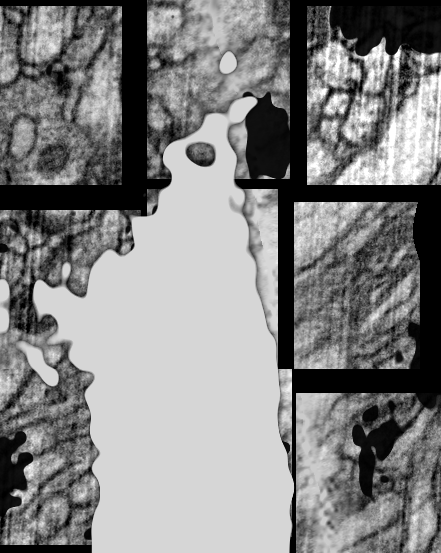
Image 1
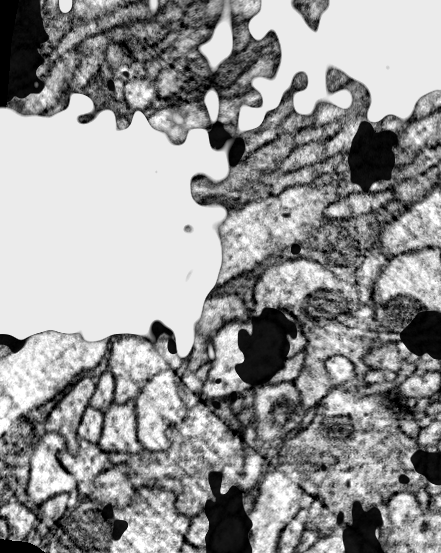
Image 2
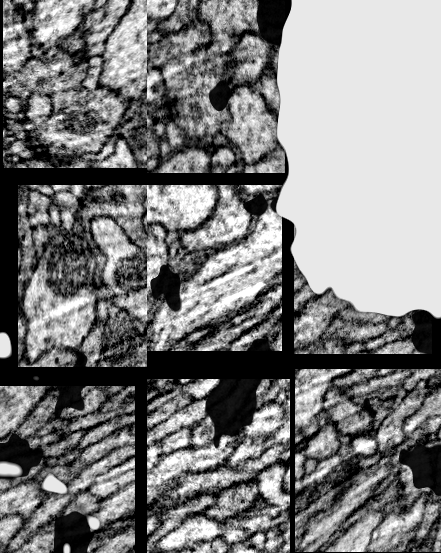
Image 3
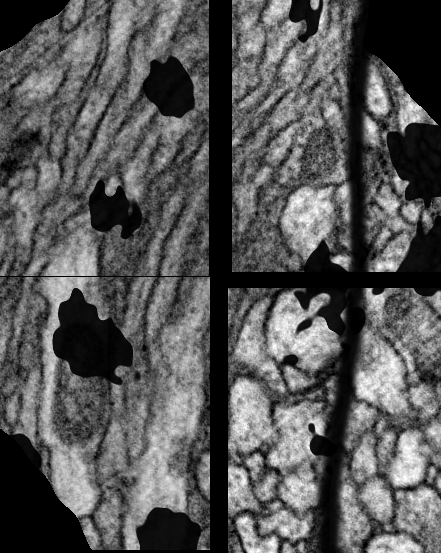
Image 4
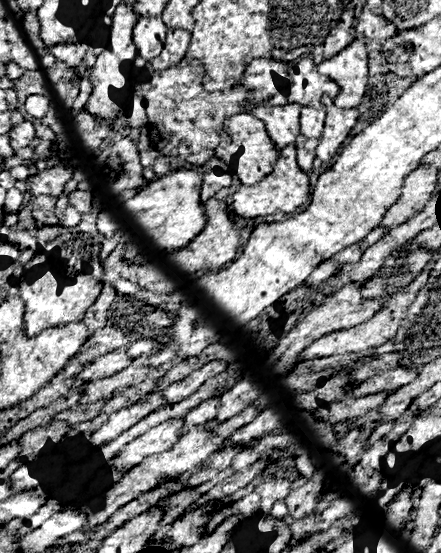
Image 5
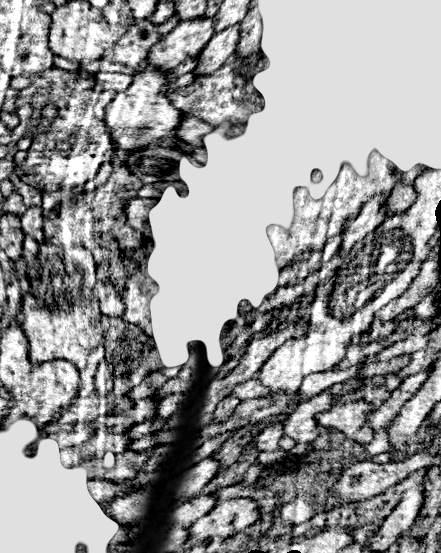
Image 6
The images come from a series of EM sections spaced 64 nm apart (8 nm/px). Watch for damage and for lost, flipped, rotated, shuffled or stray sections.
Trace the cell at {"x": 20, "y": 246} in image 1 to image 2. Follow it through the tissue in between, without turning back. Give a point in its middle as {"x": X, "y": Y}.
{"x": 421, "y": 387}

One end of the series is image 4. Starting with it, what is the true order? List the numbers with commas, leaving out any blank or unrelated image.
4, 6, 1, 3, 5, 2

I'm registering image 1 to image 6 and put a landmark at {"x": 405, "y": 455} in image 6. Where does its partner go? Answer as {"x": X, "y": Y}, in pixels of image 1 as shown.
{"x": 424, "y": 480}

